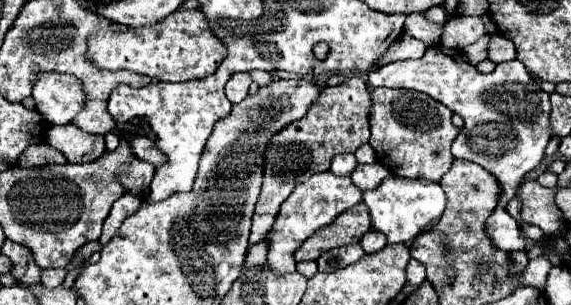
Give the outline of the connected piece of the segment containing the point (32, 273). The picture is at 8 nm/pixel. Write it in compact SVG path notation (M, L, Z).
M30 253L30 255L28 255L28 269L26 269L26 273L18 279L18 283L24 283L24 285L40 283L40 275L42 275L42 267L38 267L38 265L36 265L34 255Z

